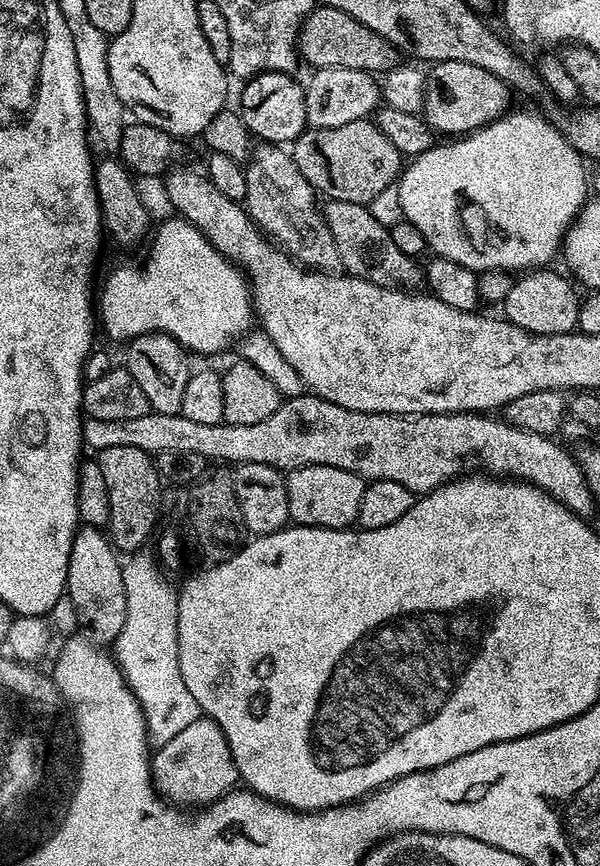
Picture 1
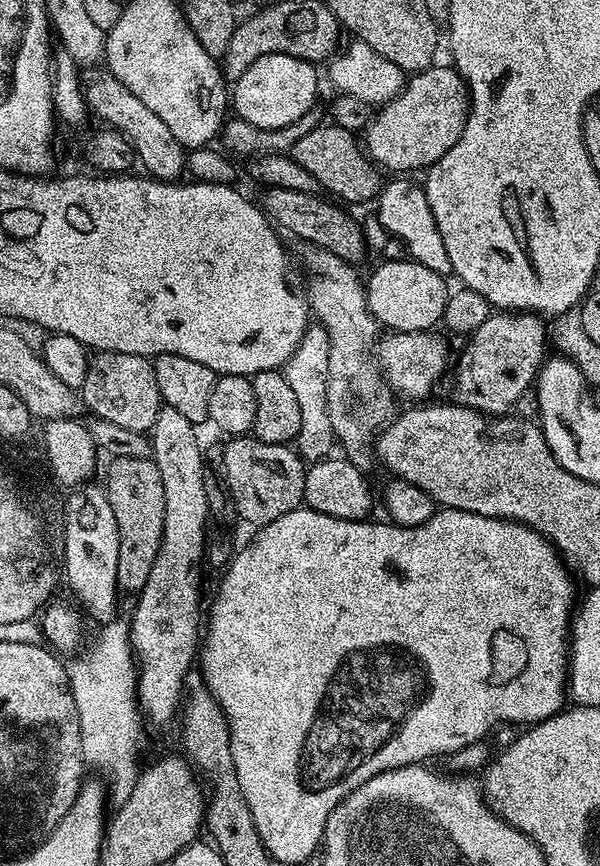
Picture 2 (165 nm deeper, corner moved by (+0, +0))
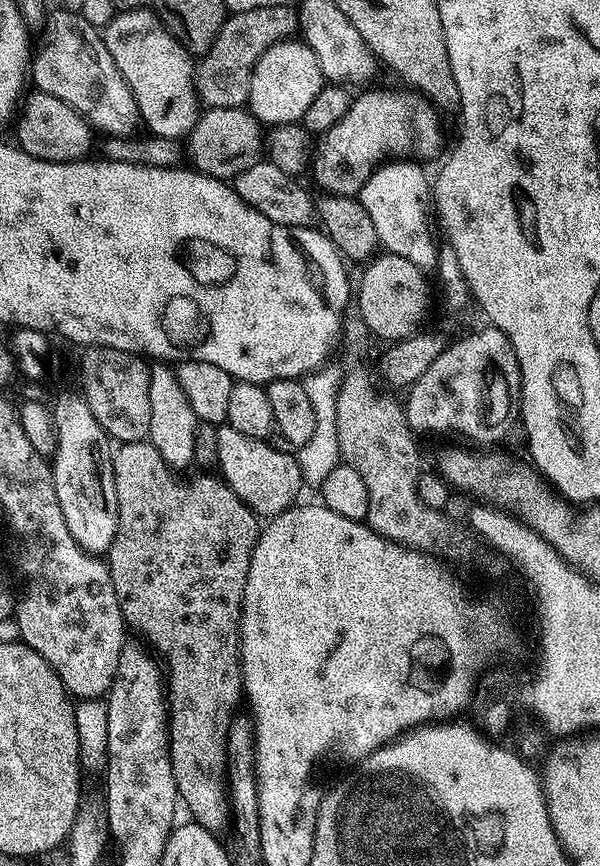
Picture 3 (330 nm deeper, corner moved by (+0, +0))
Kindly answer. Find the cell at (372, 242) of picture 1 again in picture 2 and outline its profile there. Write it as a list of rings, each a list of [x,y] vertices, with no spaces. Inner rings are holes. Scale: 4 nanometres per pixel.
[[[269,187],[264,196],[263,211],[277,229],[285,228],[293,232],[304,244],[314,244],[326,252],[333,252],[338,258],[349,262],[357,262],[364,256],[366,239],[364,229],[359,223],[352,221],[343,207],[335,208],[331,199],[311,192],[299,192],[289,188]],[[321,196],[321,197],[320,197]],[[328,199],[328,200],[323,200]]]

